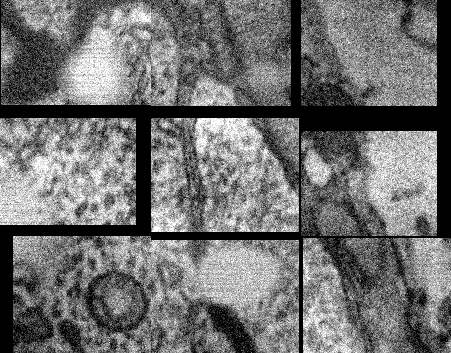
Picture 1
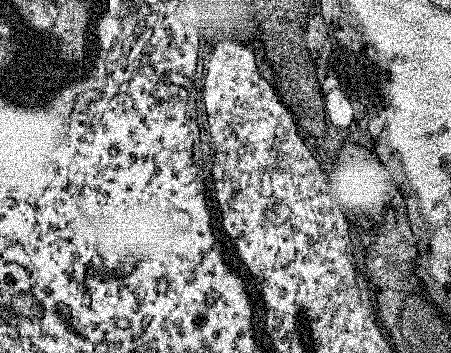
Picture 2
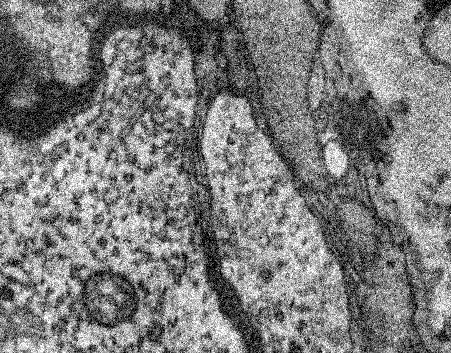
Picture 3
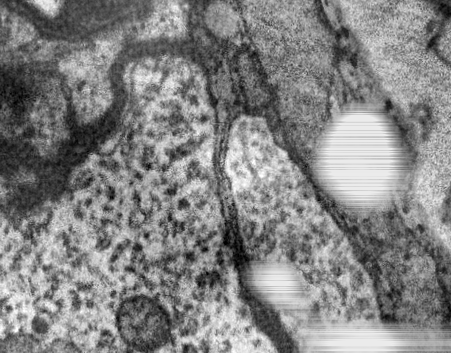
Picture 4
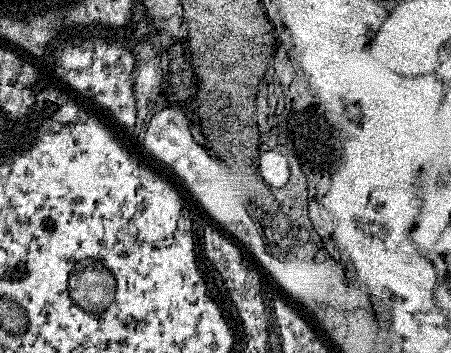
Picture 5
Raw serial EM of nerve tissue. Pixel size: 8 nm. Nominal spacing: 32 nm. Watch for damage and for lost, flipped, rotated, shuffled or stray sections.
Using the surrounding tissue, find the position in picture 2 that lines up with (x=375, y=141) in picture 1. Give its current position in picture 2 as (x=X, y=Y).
(x=399, y=81)

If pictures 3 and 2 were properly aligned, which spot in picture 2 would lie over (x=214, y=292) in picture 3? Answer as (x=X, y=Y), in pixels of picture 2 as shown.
(x=218, y=244)

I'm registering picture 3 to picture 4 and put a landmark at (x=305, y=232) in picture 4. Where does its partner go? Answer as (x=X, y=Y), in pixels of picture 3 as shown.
(x=277, y=219)

